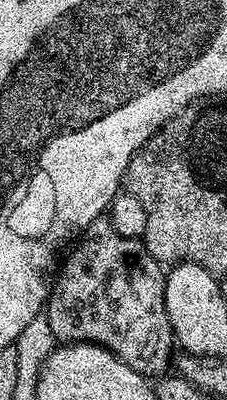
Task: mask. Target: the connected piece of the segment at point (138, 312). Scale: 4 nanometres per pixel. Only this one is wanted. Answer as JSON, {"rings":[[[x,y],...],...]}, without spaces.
{"rings":[[[104,216],[97,219],[93,224],[89,224],[87,229],[83,231],[81,238],[82,240],[79,241],[84,240],[84,242],[76,241],[74,243],[74,246],[76,245],[75,251],[67,259],[65,259],[66,257],[62,259],[61,265],[58,267],[51,283],[51,292],[47,296],[45,316],[49,320],[49,328],[53,328],[53,336],[63,344],[68,342],[91,342],[95,346],[104,346],[109,352],[116,354],[122,362],[129,364],[129,368],[133,368],[138,374],[142,374],[148,380],[155,380],[162,375],[166,375],[172,369],[173,354],[171,358],[171,349],[176,349],[177,343],[175,333],[172,332],[169,324],[169,312],[165,312],[164,267],[147,251],[147,247],[143,245],[140,239],[121,236],[121,232],[117,232],[117,228],[113,228],[110,217]]]}

